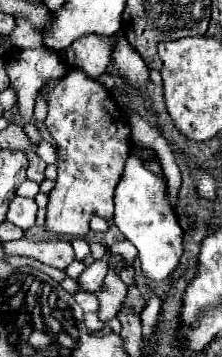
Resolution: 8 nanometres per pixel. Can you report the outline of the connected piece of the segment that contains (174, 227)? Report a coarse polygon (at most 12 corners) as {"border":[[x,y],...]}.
{"border":[[132,142],[114,194],[114,224],[162,282],[182,256],[166,178]]}

